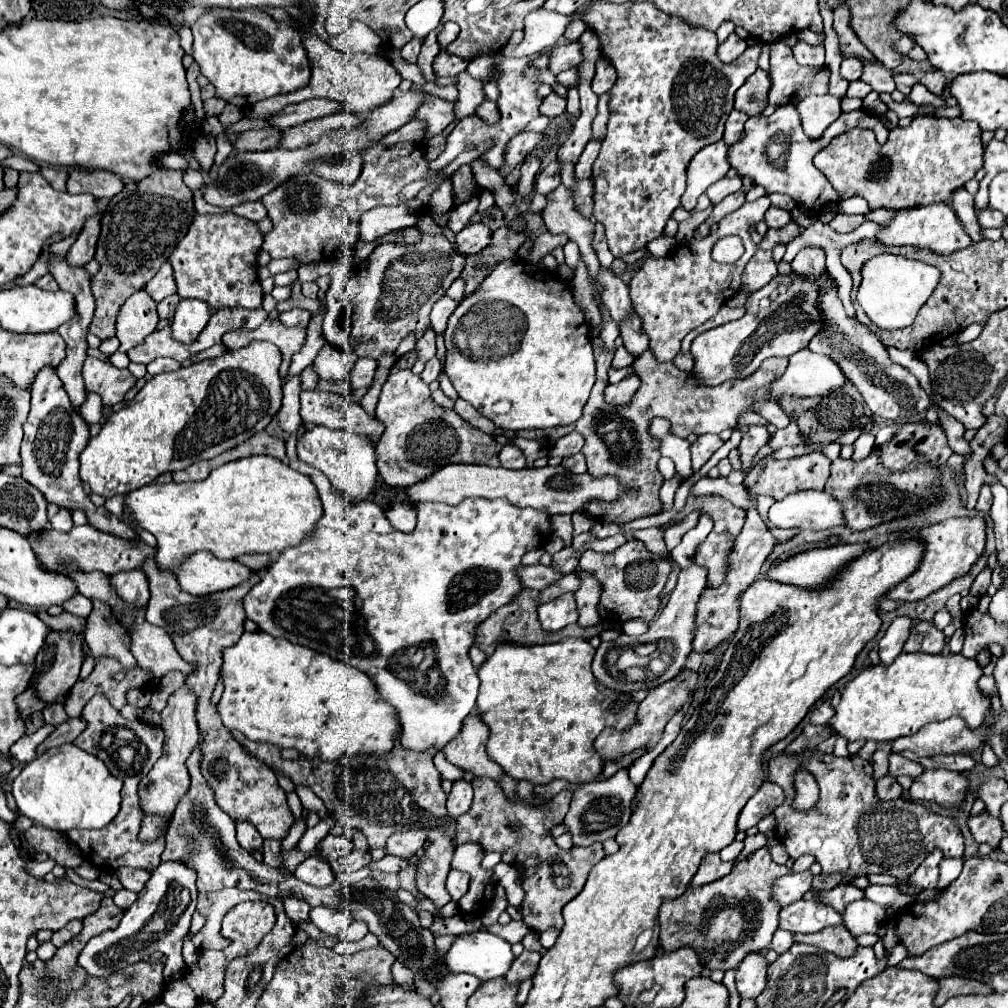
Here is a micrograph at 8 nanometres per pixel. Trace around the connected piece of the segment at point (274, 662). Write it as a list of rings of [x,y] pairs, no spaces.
[[[243,632],[237,644],[223,650],[223,696],[217,704],[217,712],[223,724],[231,730],[243,732],[249,740],[261,744],[273,744],[277,748],[295,748],[301,758],[317,758],[321,762],[341,760],[345,754],[357,756],[387,756],[395,748],[395,740],[401,730],[397,710],[381,700],[373,680],[341,660],[313,652],[311,648],[293,644],[289,640],[273,638],[267,632]]]

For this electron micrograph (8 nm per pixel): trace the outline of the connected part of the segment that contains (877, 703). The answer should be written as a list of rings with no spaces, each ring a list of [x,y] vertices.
[[[899,654],[891,666],[873,666],[861,672],[855,680],[851,680],[841,694],[841,702],[835,706],[835,716],[829,720],[835,734],[845,736],[849,742],[853,740],[875,740],[875,742],[891,742],[899,736],[915,734],[921,726],[929,722],[947,720],[951,716],[959,716],[967,722],[969,730],[979,728],[987,712],[991,710],[991,700],[979,690],[977,680],[983,676],[983,668],[975,658],[965,658],[963,654]]]

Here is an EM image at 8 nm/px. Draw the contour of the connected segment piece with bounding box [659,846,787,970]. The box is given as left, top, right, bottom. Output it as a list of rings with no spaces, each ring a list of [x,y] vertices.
[[[763,846],[735,864],[725,878],[699,888],[689,886],[683,896],[661,906],[659,924],[663,950],[675,950],[687,944],[701,952],[707,968],[729,970],[749,952],[767,948],[779,926],[781,910],[771,898],[771,882],[783,874],[787,874],[787,866],[777,864],[769,854],[769,846]]]

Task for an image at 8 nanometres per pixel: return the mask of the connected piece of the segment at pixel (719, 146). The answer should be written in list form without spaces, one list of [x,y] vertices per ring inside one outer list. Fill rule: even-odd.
[[[719,140],[715,144],[705,146],[703,150],[699,150],[693,160],[689,162],[687,168],[687,190],[681,198],[681,206],[685,210],[693,210],[697,204],[697,198],[717,180],[721,180],[727,170],[731,168],[729,164],[729,156],[727,156],[729,146]]]

